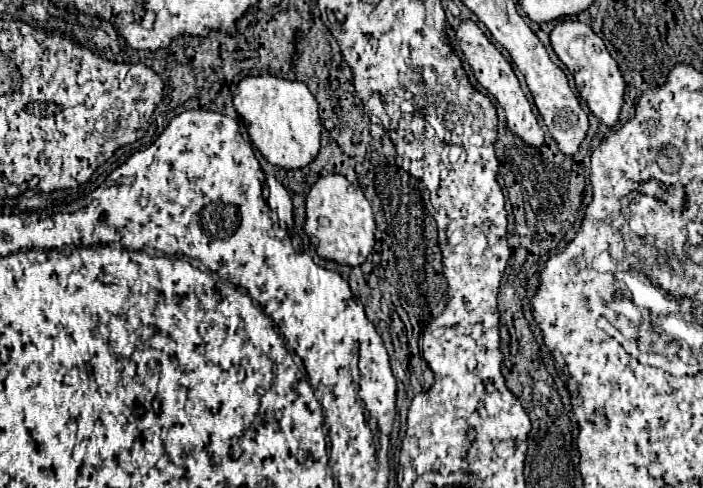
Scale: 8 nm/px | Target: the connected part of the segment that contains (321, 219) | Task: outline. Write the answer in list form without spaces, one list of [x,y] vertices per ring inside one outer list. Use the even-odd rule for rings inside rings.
[[[328,174],[318,178],[306,198],[306,222],[304,232],[320,258],[334,260],[338,264],[360,266],[374,248],[374,214],[370,202],[358,184],[348,182],[342,174]]]

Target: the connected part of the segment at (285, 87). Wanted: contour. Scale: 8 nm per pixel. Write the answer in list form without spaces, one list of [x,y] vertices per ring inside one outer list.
[[[248,76],[240,80],[234,92],[234,108],[248,126],[252,144],[274,166],[302,168],[312,162],[320,150],[320,116],[318,102],[304,82],[276,76]]]

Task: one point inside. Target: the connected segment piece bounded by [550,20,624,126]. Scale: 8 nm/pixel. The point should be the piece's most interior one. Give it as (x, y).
(598, 80)

